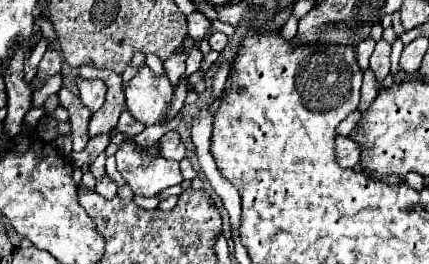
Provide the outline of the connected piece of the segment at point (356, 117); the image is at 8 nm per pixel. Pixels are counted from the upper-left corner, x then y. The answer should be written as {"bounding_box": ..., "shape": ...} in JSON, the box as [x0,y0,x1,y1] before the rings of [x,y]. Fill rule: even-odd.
{"bounding_box":[336,110,360,136],"shape":[[[356,110],[356,112],[352,112],[346,120],[342,120],[342,122],[338,124],[336,132],[338,132],[340,136],[348,136],[348,134],[352,134],[352,130],[358,126],[358,122],[360,122],[360,112]]]}

